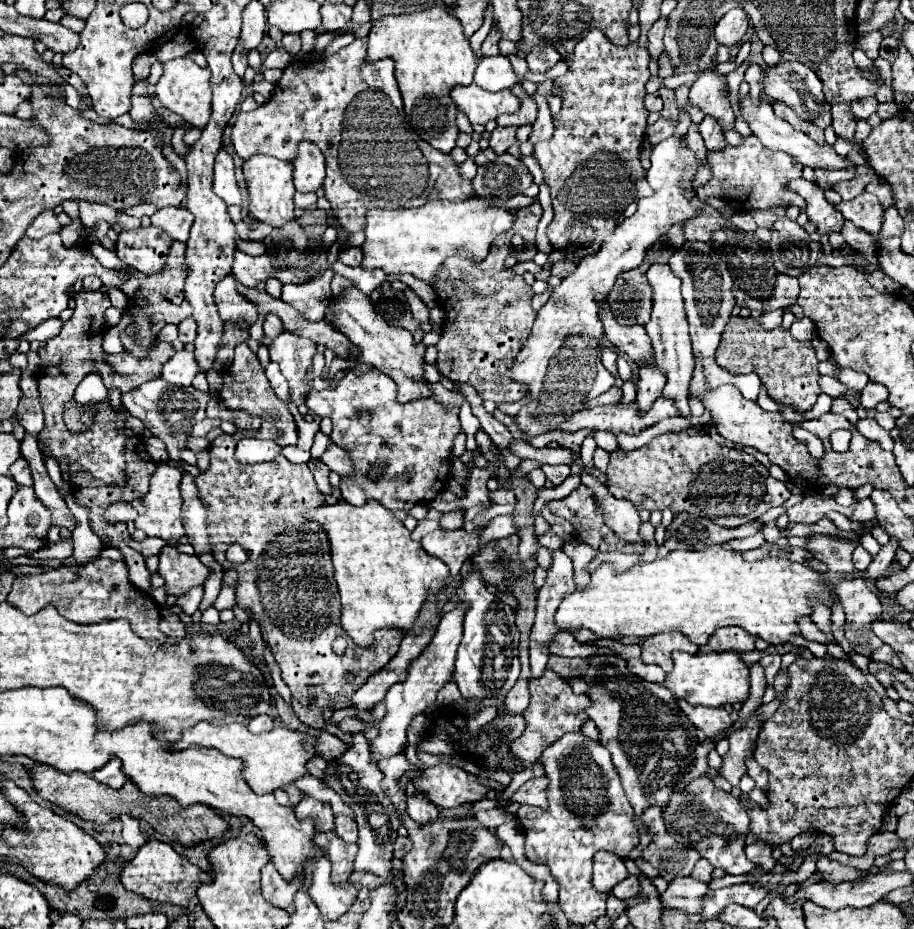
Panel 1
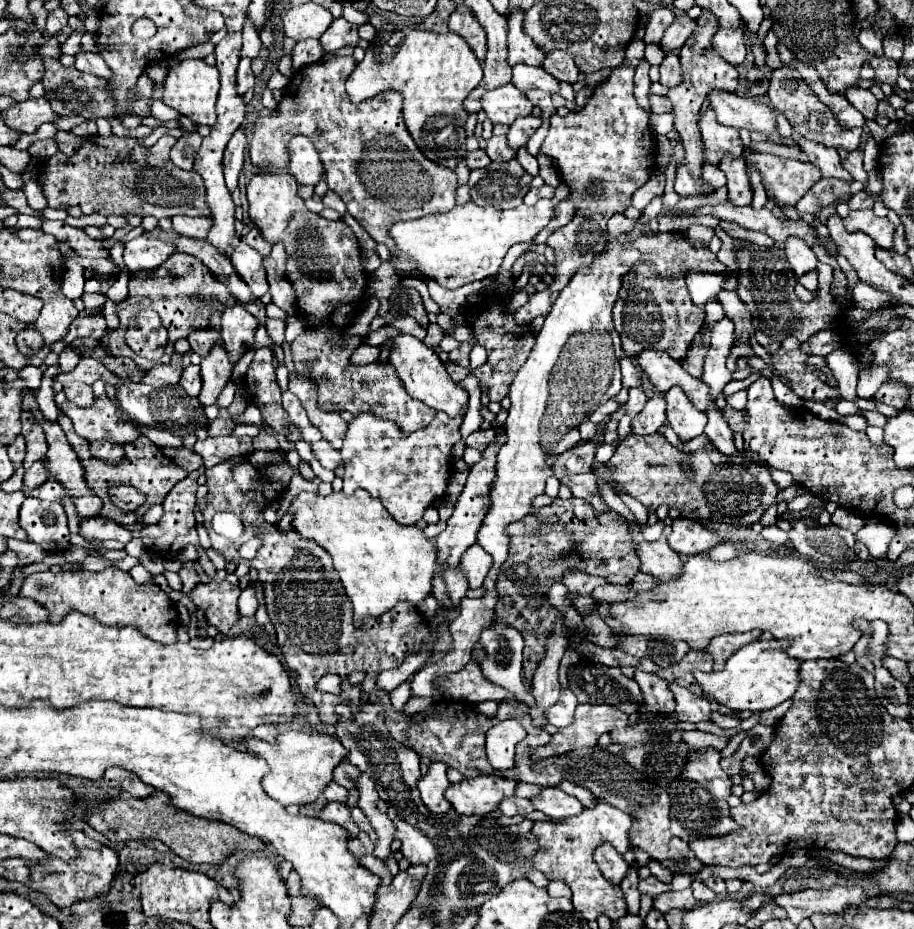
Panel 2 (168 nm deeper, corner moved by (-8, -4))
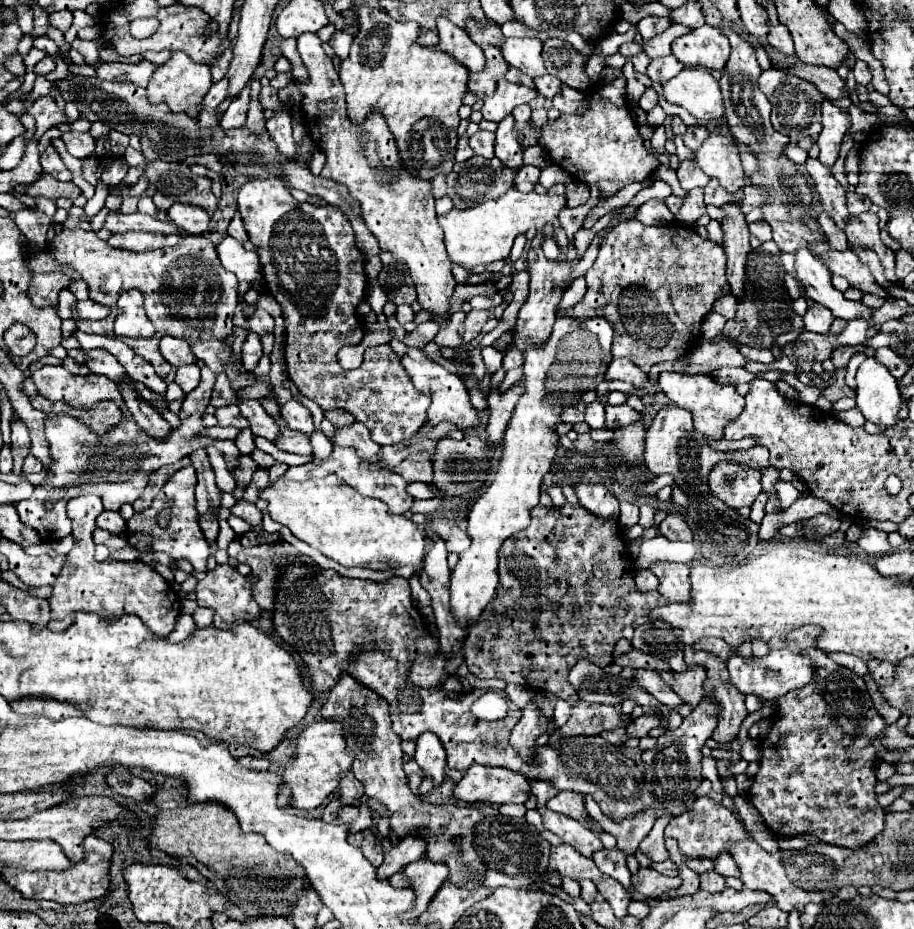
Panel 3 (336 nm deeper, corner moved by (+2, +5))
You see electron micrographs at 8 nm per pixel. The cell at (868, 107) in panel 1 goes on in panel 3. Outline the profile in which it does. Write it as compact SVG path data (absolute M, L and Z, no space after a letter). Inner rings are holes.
M798 61L798 65L794 65L794 69L784 69L784 71L788 71L790 75L796 75L800 79L806 79L806 81L814 83L816 89L822 95L826 95L826 97L834 97L834 99L840 99L842 97L844 81L840 79L840 75L834 69Z

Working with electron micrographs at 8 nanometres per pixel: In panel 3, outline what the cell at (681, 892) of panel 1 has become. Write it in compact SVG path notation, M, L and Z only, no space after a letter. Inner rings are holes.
M640 867L638 873L632 875L632 885L638 893L646 895L648 899L658 899L660 895L666 895L674 889L678 889L682 883L680 877L666 877L650 867Z

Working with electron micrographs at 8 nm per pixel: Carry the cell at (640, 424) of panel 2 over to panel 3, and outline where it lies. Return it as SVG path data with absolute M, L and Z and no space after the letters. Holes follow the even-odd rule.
M606 405L606 427L618 429L622 425L630 425L640 419L640 413L628 405Z

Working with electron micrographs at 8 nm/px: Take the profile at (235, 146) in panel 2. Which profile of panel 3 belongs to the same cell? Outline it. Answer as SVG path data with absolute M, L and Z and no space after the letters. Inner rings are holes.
M246 85L242 93L230 103L228 111L224 113L220 125L222 129L236 129L246 123L246 113L248 113L248 103L250 103L250 87Z

